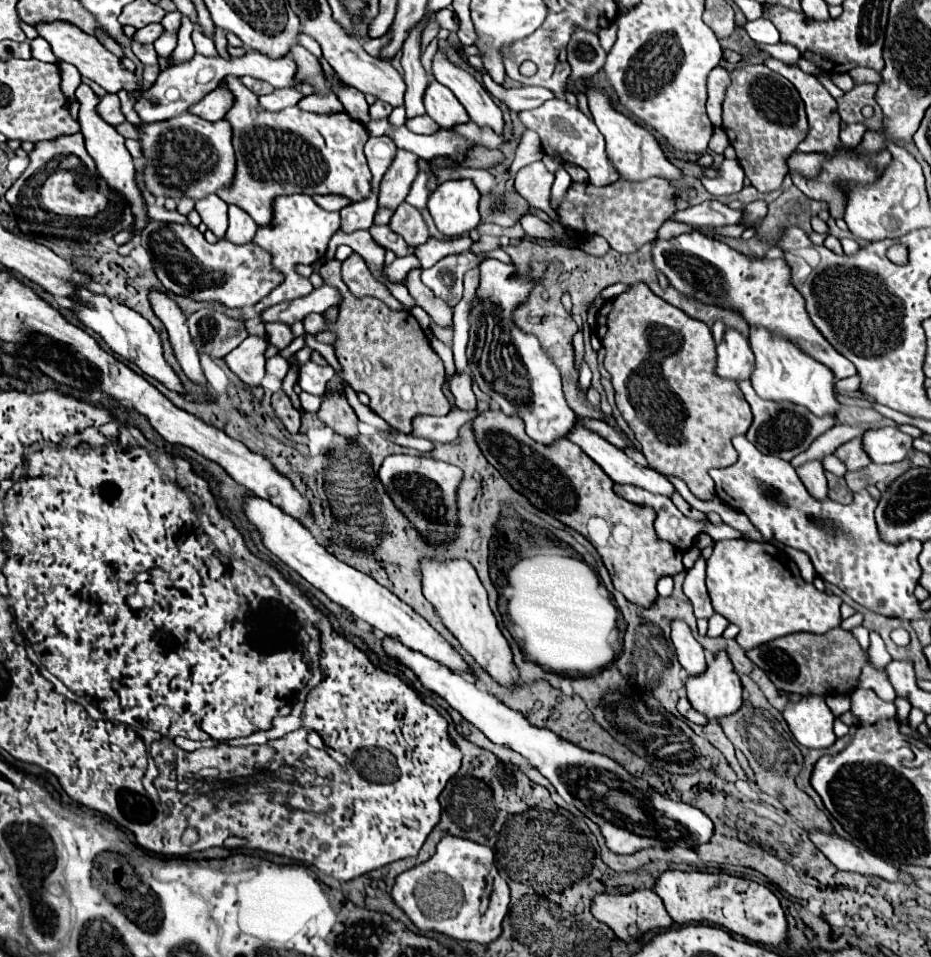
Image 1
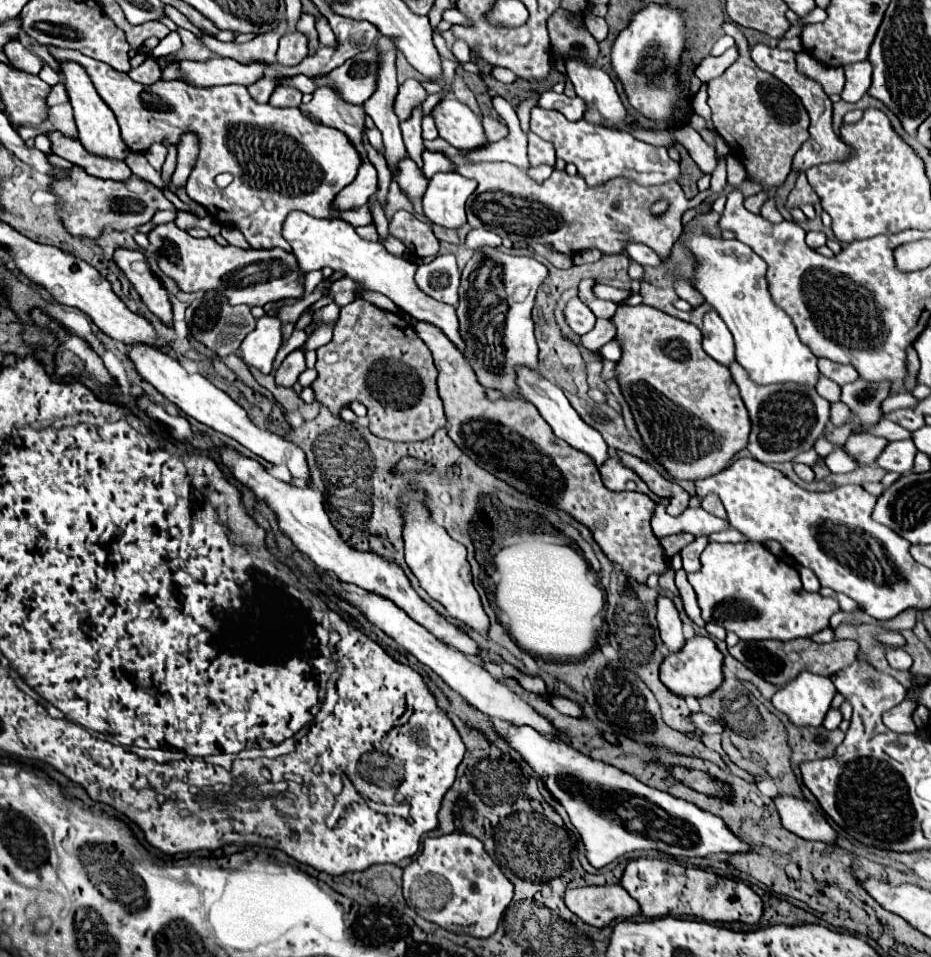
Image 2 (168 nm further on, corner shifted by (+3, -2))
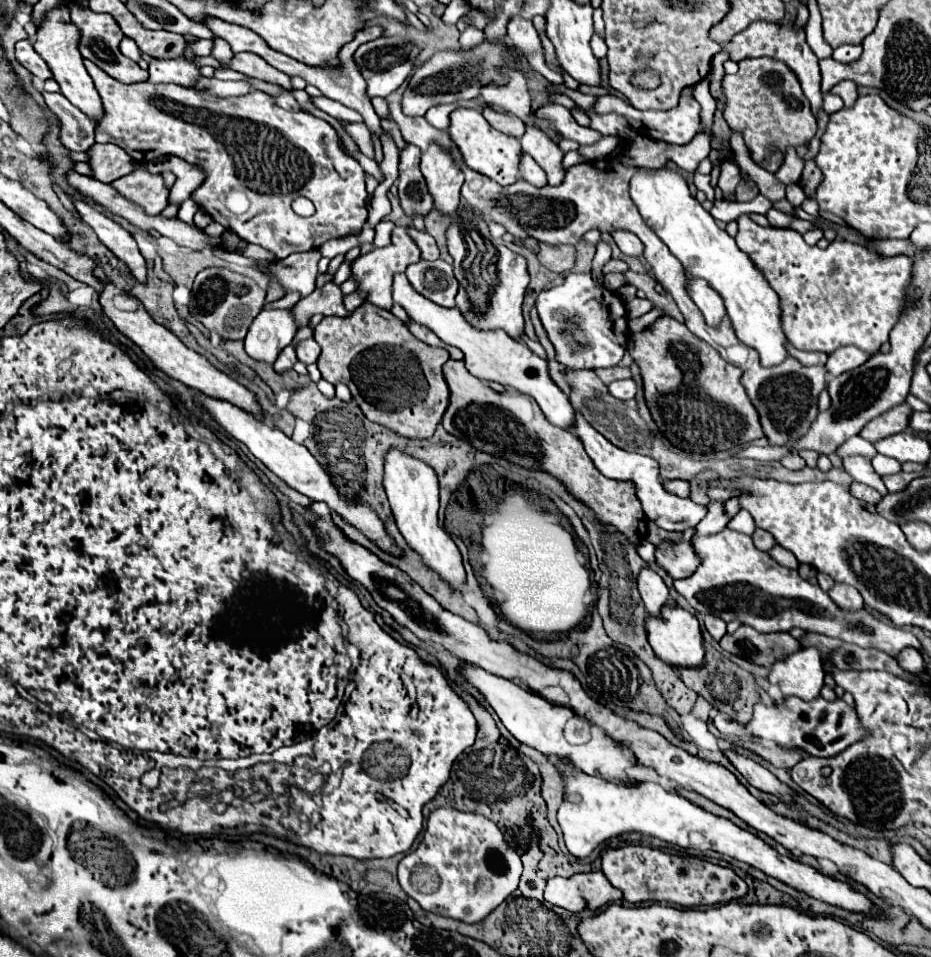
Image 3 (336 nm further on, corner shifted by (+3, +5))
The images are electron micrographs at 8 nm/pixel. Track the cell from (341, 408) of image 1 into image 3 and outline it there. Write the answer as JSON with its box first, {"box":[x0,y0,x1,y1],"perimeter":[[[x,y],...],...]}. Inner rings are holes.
{"box":[314,302,450,438],"perimeter":[[[368,302],[348,318],[322,318],[314,328],[314,340],[322,346],[318,358],[322,378],[330,384],[354,386],[350,388],[354,390],[354,400],[370,422],[408,438],[430,438],[434,434],[450,394],[442,376],[442,364],[448,360],[444,348],[424,344],[392,312]],[[354,376],[360,376],[364,388],[354,384]]]}

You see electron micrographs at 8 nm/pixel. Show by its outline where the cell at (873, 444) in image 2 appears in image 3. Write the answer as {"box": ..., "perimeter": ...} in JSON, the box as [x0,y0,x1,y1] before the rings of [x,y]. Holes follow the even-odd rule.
{"box":[858,402,910,442],"perimeter":[[[904,402],[892,410],[888,410],[888,414],[882,414],[880,418],[868,422],[868,426],[864,426],[864,430],[860,430],[858,436],[862,436],[868,442],[878,442],[880,438],[904,432],[908,426],[908,416],[910,416],[910,406]]]}

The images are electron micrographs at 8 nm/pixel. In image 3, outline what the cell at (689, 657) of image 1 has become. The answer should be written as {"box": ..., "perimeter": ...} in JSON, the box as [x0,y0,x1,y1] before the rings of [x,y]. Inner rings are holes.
{"box":[638,570,670,616],"perimeter":[[[642,570],[640,572],[640,576],[638,576],[638,588],[640,588],[644,606],[646,606],[646,610],[648,610],[650,616],[660,614],[660,610],[664,608],[664,604],[668,604],[668,600],[670,600],[668,586],[652,570]]]}

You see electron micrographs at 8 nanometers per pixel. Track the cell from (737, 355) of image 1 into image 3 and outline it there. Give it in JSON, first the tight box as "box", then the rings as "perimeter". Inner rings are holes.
{"box":[688,278,726,326],"perimeter":[[[690,278],[690,286],[688,286],[688,294],[692,296],[694,304],[700,308],[700,312],[704,314],[704,320],[708,322],[708,326],[720,326],[720,322],[726,316],[724,310],[724,302],[720,298],[720,294],[716,294],[716,290],[712,290],[708,284],[704,284],[698,278]]]}

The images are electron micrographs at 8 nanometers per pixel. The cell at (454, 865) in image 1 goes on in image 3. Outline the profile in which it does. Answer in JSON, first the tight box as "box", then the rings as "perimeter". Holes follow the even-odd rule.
{"box":[398,808,520,924],"perimeter":[[[448,808],[430,814],[422,842],[398,864],[398,882],[410,898],[428,912],[466,924],[482,922],[502,904],[518,888],[520,874],[520,856],[516,850],[508,848],[494,822],[480,814]]]}

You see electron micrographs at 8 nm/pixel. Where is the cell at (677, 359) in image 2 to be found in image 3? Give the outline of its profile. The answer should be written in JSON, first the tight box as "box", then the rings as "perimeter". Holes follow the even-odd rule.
{"box":[628,314,764,454],"perimeter":[[[666,314],[660,316],[644,332],[630,336],[628,354],[640,368],[646,406],[672,446],[690,454],[710,454],[764,436],[758,412],[740,384],[742,370],[694,336],[686,324]]]}

